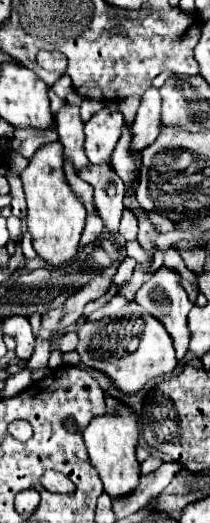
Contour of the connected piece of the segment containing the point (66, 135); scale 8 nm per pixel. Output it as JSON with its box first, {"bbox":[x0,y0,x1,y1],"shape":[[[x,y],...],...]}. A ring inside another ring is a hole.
{"bbox":[55,105,91,173],"shape":[[[63,105],[55,117],[55,127],[59,133],[59,141],[65,149],[65,159],[69,159],[75,167],[75,173],[91,165],[87,155],[83,153],[83,121],[79,117],[79,107]]]}

